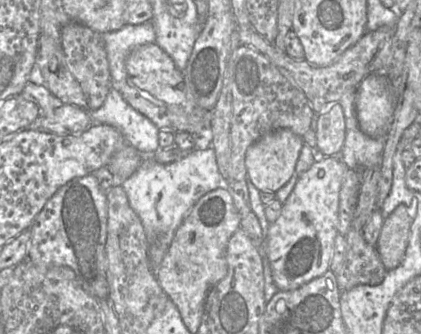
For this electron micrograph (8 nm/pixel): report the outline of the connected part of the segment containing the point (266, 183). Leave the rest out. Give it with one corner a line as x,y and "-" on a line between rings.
278,129
267,133
247,149
245,156
247,176
260,192
276,193
294,174
304,144
303,137
289,129

